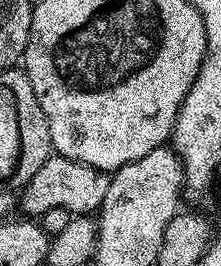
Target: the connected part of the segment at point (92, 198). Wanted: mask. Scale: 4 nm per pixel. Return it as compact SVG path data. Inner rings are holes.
M53 154L48 157L46 162L42 162L42 166L38 166L38 174L34 174L34 178L30 178L19 193L19 211L28 218L38 218L42 214L46 214L46 210L54 210L55 208L64 208L67 212L73 214L95 213L102 206L102 198L106 198L109 179L110 176L107 171L89 164L83 164L77 160L71 160L59 154Z

